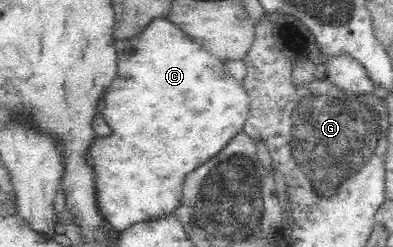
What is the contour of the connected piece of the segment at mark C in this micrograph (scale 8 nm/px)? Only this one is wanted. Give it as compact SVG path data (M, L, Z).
M166 17L154 18L141 32L138 32L133 38L123 41L117 41L116 52L118 55L118 76L115 84L111 86L111 90L107 92L105 98L105 108L103 108L103 118L107 125L112 129L111 140L115 148L123 148L123 152L127 152L127 160L123 162L123 166L119 166L119 170L98 170L99 178L97 181L97 189L99 190L98 203L100 211L105 220L116 231L124 231L128 228L140 224L157 223L159 220L166 219L168 216L176 214L176 210L182 205L183 188L187 174L191 175L196 168L205 164L208 160L214 159L235 136L242 132L243 126L247 121L250 112L250 100L241 81L235 80L225 68L225 62L219 58L212 56L205 49L197 46L189 36L179 32L179 28L175 24L171 24Z

